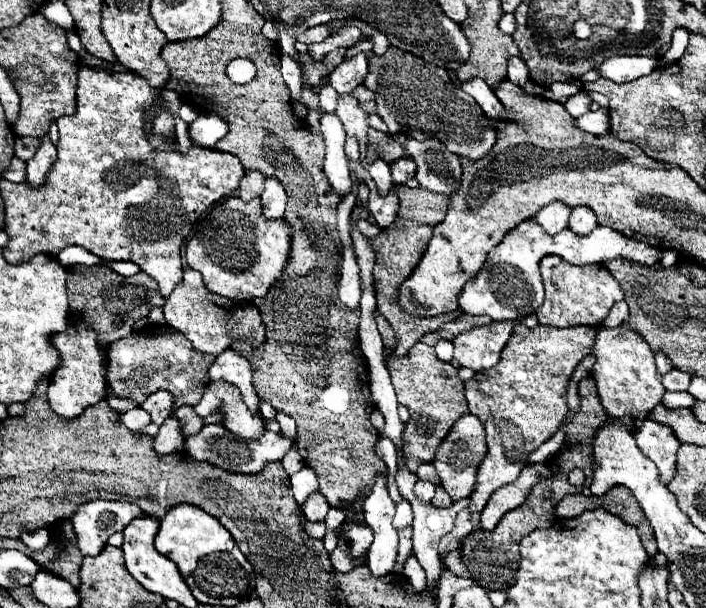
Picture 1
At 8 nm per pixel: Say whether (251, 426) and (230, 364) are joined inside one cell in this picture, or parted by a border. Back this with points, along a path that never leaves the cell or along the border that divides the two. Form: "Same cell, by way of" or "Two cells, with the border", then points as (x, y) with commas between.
Two cells, with the border (210, 382), (223, 380), (227, 381), (227, 383), (235, 384), (235, 387), (240, 389), (243, 401), (246, 402), (247, 407), (254, 414), (260, 414)

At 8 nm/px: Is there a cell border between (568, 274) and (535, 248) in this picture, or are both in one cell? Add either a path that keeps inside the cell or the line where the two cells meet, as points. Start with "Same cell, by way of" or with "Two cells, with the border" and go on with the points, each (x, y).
Two cells, with the border (535, 314), (535, 311), (544, 303), (544, 285), (540, 272), (540, 262), (543, 257), (555, 254), (560, 255), (572, 264), (603, 264)

